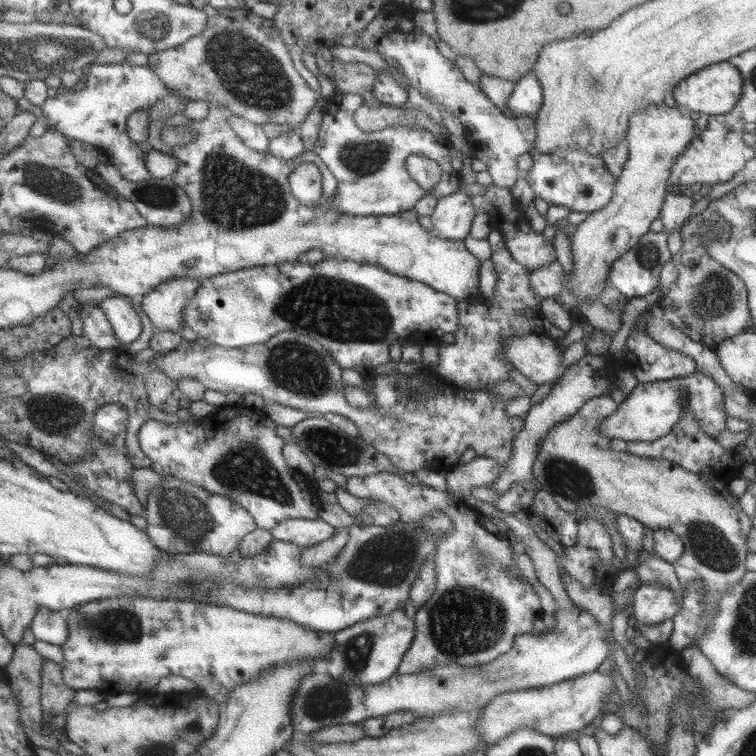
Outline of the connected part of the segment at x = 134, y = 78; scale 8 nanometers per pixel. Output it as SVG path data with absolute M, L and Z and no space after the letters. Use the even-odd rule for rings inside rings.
M127 60L121 64L95 63L82 89L71 89L67 93L48 98L42 108L51 124L68 139L87 142L98 149L109 149L112 152L110 162L125 178L142 183L150 181L154 176L149 169L149 154L130 138L128 120L136 110L152 108L168 94L170 87L150 65L139 65Z

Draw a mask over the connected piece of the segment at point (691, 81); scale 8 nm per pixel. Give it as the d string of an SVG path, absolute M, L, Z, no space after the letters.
M724 61L711 64L687 76L675 86L673 96L677 106L687 112L717 115L730 112L736 106L742 92L742 73L730 61Z

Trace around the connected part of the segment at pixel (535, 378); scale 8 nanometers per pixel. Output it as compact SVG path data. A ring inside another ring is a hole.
M532 333L526 337L510 337L507 342L508 358L534 383L554 384L566 373L563 352L558 350L555 339Z

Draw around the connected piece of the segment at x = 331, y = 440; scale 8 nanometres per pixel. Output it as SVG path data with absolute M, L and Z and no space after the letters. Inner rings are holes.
M310 417L292 428L293 440L306 452L308 458L317 467L318 476L326 477L325 470L332 470L346 477L367 477L380 473L394 473L402 476L412 484L422 485L418 475L413 472L406 472L392 462L391 456L380 452L379 448L372 446L364 437L352 436L343 428L332 424L324 417Z

